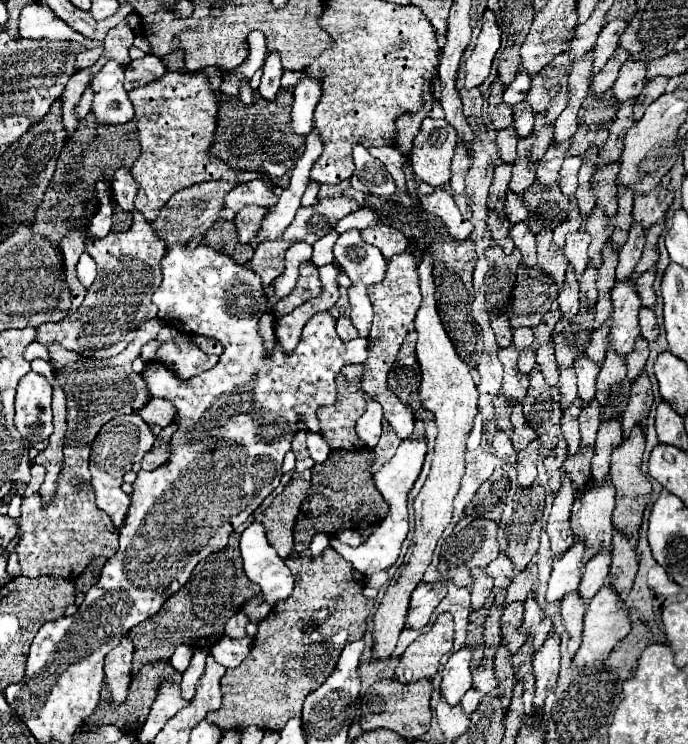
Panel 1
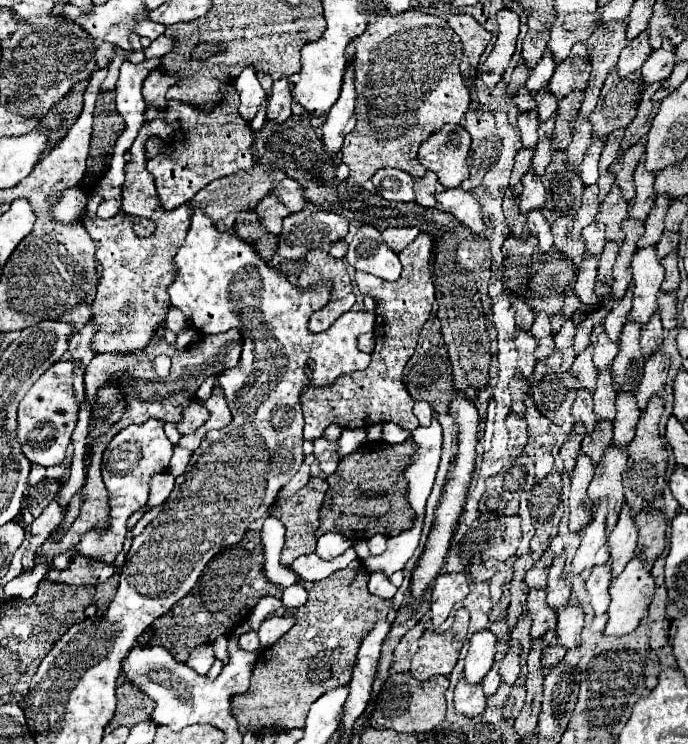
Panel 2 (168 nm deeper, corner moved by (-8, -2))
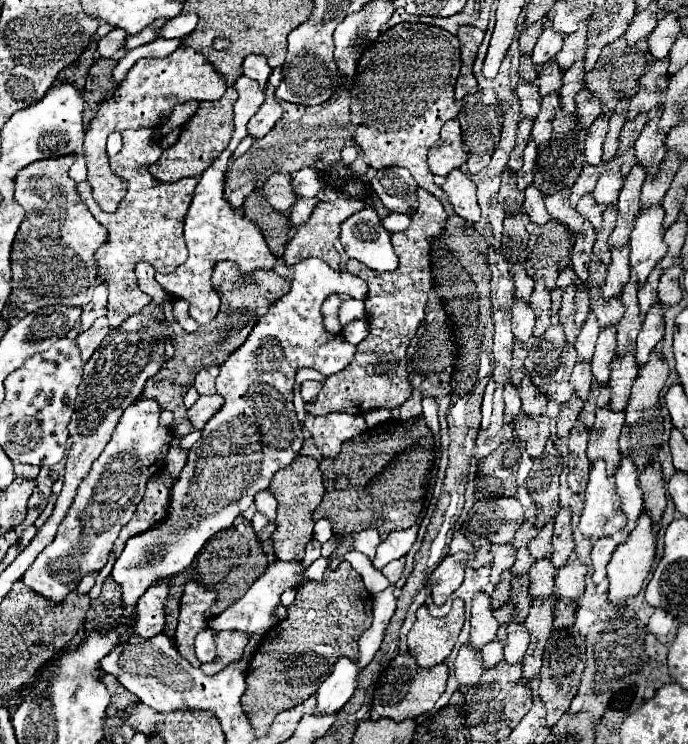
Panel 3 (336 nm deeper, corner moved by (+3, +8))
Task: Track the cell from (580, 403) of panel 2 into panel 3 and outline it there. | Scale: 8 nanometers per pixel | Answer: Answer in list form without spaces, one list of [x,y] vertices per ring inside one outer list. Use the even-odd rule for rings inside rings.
[[[577,362],[575,368],[573,368],[573,374],[571,374],[571,380],[573,384],[573,390],[575,394],[581,398],[581,400],[587,400],[587,394],[589,394],[589,386],[591,386],[591,364],[589,362]]]

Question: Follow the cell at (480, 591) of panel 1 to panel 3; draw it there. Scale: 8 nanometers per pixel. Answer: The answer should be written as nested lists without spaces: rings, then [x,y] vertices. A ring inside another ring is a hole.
[[[497,544],[497,546],[491,546],[491,552],[493,552],[493,564],[491,564],[491,576],[489,580],[493,584],[499,582],[499,576],[503,570],[509,570],[515,562],[515,550],[511,548],[511,544]]]

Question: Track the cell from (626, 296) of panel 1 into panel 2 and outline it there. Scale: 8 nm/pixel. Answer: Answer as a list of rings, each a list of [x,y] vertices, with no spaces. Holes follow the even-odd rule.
[[[656,246],[642,248],[634,254],[634,306],[630,312],[632,320],[638,320],[642,326],[656,312],[656,294],[664,280],[664,268],[656,254]]]

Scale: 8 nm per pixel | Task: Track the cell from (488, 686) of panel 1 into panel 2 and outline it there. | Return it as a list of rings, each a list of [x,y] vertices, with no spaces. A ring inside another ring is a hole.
[[[518,646],[510,648],[508,654],[506,654],[506,658],[500,664],[500,676],[502,676],[502,680],[506,684],[514,684],[516,678],[518,678],[518,674],[520,674],[520,652],[522,650]]]

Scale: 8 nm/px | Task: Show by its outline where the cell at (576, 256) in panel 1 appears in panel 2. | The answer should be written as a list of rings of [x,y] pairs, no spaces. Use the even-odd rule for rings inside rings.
[[[592,222],[588,224],[584,230],[582,230],[582,236],[586,240],[586,250],[592,252],[592,254],[602,254],[604,250],[604,244],[606,244],[606,236],[604,236],[604,224],[600,222]]]

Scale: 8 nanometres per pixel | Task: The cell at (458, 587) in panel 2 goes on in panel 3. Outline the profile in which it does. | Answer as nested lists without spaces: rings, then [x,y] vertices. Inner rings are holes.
[[[457,552],[445,556],[443,562],[431,574],[431,598],[433,604],[441,606],[451,592],[455,592],[463,582],[463,568],[465,568],[465,554]]]

